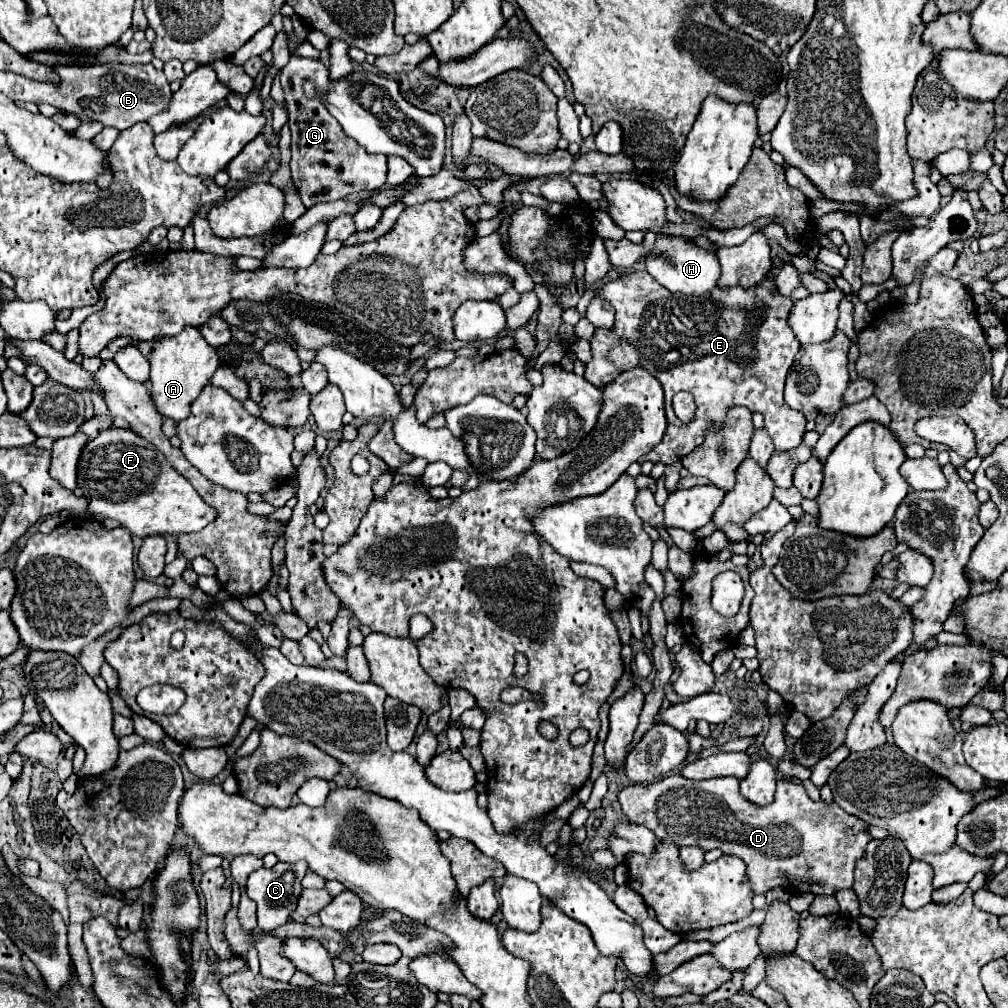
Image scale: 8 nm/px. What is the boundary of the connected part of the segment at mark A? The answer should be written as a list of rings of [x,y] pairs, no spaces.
[[[185,328],[177,336],[167,336],[155,344],[153,354],[149,358],[151,364],[151,396],[161,414],[173,420],[183,420],[189,414],[189,404],[201,394],[205,384],[209,384],[211,376],[219,368],[217,350],[207,344],[201,336],[199,328]]]

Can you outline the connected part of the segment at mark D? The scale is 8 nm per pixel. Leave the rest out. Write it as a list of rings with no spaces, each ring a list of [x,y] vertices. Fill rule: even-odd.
[[[673,772],[651,784],[633,784],[623,788],[619,792],[619,804],[629,822],[649,828],[661,842],[673,842],[679,848],[699,846],[703,852],[719,848],[723,854],[741,858],[747,866],[753,894],[767,894],[771,888],[781,886],[789,892],[831,896],[841,888],[851,888],[855,860],[863,856],[865,846],[871,840],[863,820],[847,814],[837,804],[825,804],[821,800],[813,802],[807,796],[803,784],[793,784],[787,780],[777,780],[775,800],[769,806],[753,806],[741,796],[739,780],[735,776],[695,782]]]

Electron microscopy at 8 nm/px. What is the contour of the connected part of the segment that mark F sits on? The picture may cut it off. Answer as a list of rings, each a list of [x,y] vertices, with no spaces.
[[[107,428],[101,430],[97,438],[89,440],[81,452],[77,486],[85,490],[91,514],[115,518],[139,538],[199,532],[217,516],[193,486],[171,468],[165,456],[133,430]]]

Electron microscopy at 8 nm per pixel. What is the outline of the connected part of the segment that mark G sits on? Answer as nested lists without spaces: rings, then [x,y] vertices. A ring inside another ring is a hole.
[[[291,56],[289,64],[283,68],[281,84],[285,90],[285,102],[289,108],[289,128],[291,128],[291,174],[293,184],[301,196],[305,208],[311,208],[319,202],[339,200],[349,194],[375,192],[383,188],[387,176],[387,156],[369,154],[355,140],[345,136],[337,118],[325,108],[321,98],[305,96],[303,84],[311,80],[315,88],[327,88],[329,70],[321,60]]]

